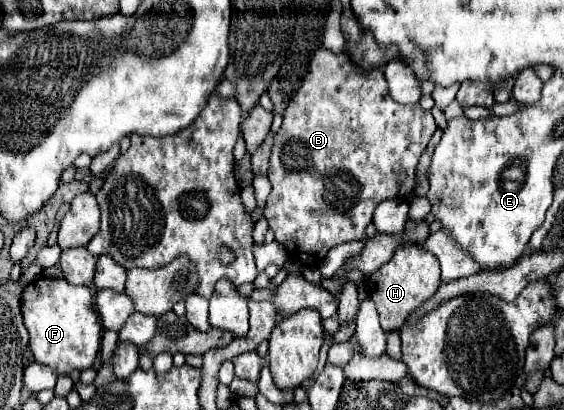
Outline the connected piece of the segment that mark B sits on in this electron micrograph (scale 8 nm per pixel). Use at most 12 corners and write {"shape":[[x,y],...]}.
{"shape":[[314,50],[264,216],[290,260],[366,240],[436,132],[380,68]]}

